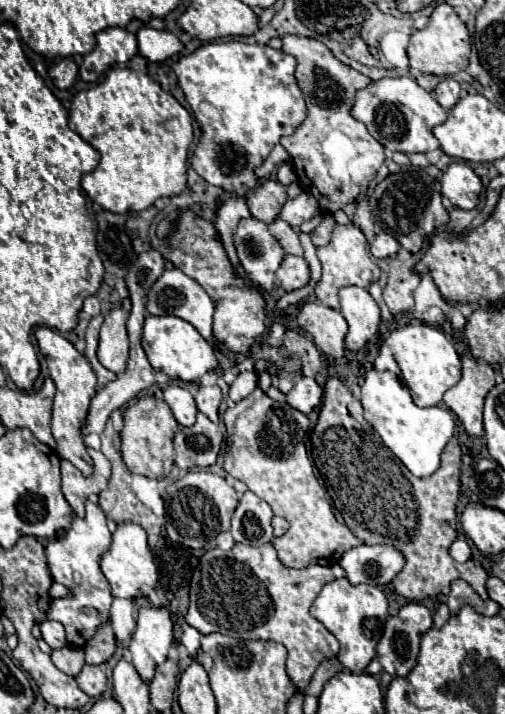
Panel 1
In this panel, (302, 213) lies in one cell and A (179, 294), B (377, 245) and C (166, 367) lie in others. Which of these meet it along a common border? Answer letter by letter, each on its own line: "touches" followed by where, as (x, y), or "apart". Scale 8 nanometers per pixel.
A: apart
B: apart
C: apart

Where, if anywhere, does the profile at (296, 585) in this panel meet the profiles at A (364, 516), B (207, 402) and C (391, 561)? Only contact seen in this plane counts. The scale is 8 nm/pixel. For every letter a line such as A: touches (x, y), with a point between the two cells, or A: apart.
A: apart
B: apart
C: touches (342, 568)

